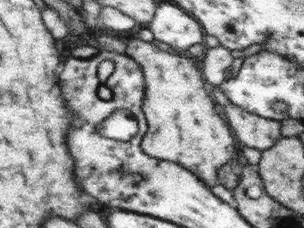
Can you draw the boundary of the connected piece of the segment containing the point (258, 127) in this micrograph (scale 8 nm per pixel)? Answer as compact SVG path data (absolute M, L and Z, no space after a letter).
M232 103L225 105L224 114L241 146L263 151L283 136L281 120L262 118Z

